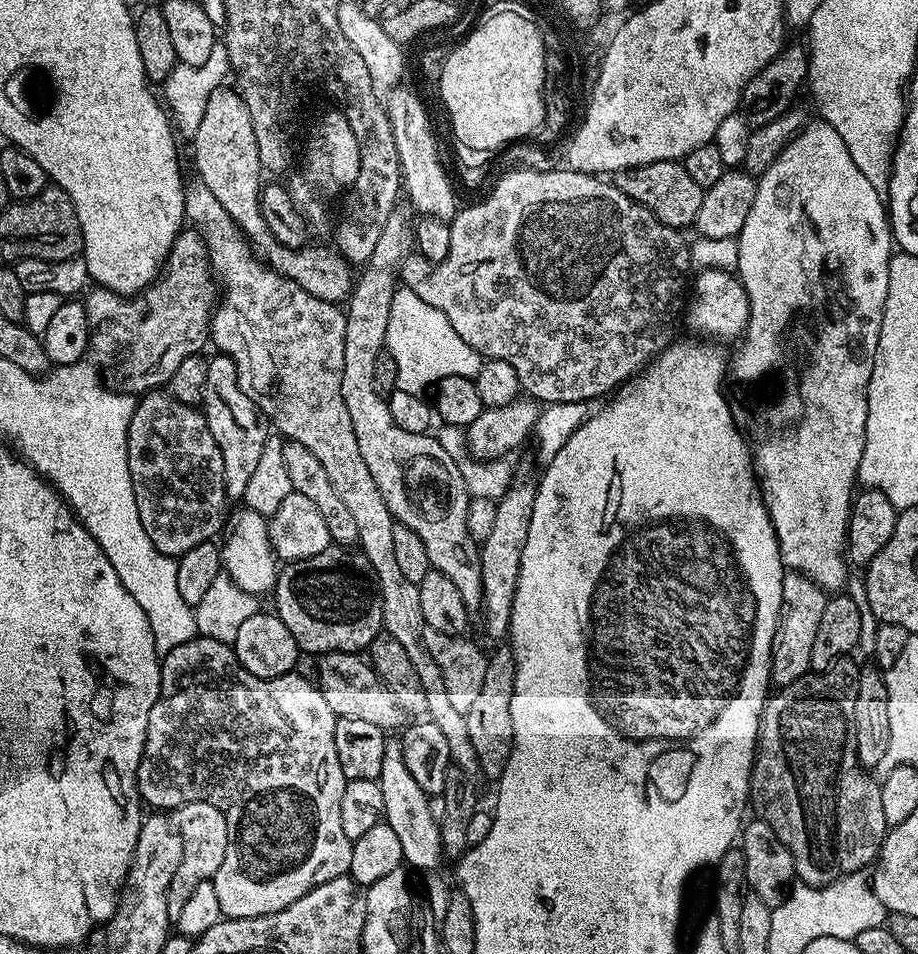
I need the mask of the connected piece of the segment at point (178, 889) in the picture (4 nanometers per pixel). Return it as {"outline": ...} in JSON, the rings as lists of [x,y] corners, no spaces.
{"outline":[[[190,802],[175,809],[174,823],[182,834],[182,866],[178,866],[178,874],[174,874],[174,882],[170,882],[168,891],[168,913],[173,922],[178,914],[182,914],[182,906],[186,906],[186,898],[194,894],[198,882],[211,880],[218,866],[222,866],[230,835],[222,810],[218,810],[218,806],[210,806],[210,802]]]}

